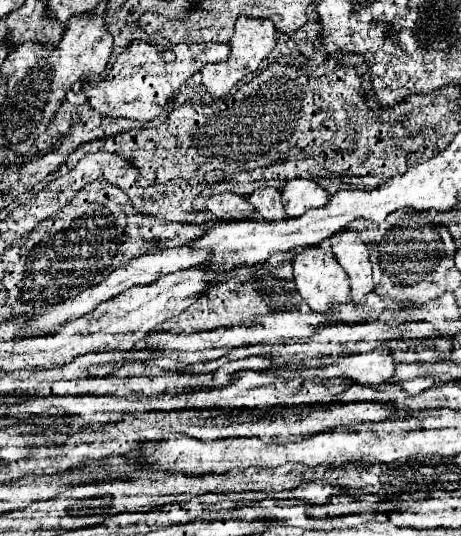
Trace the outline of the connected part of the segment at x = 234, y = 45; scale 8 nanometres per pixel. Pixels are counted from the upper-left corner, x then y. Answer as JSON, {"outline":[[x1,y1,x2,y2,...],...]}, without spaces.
{"outline":[[240,16,236,22,236,32,230,40,232,52,230,52,228,60,224,64,204,66,198,72,202,78,202,86,206,86,206,90,210,90,210,94,214,94,214,98,230,98,232,100,232,92,236,88,238,78,244,78,244,74,256,72,258,66,264,62,264,58,270,56,274,46,276,46,276,30,270,20,254,20,254,18]]}

